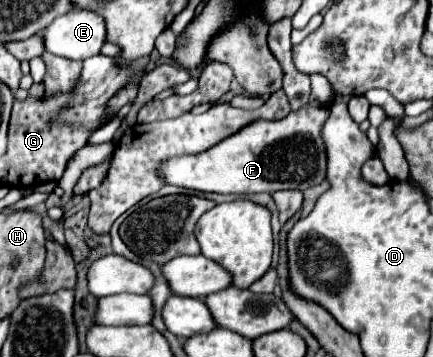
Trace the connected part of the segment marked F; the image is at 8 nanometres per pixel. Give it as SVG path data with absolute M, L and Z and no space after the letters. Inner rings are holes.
M304 104L282 120L254 120L202 154L164 162L162 176L166 184L220 194L306 190L326 180L328 158L322 128L328 116L328 108Z

